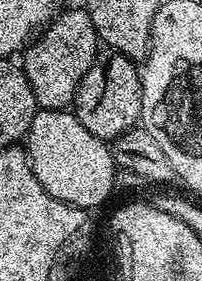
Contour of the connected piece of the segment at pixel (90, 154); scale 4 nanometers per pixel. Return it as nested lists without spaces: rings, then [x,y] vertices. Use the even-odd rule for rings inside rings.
[[[36,109],[27,130],[25,149],[37,180],[41,180],[41,188],[65,204],[80,208],[99,206],[115,186],[117,167],[112,147],[93,136],[70,109]]]

